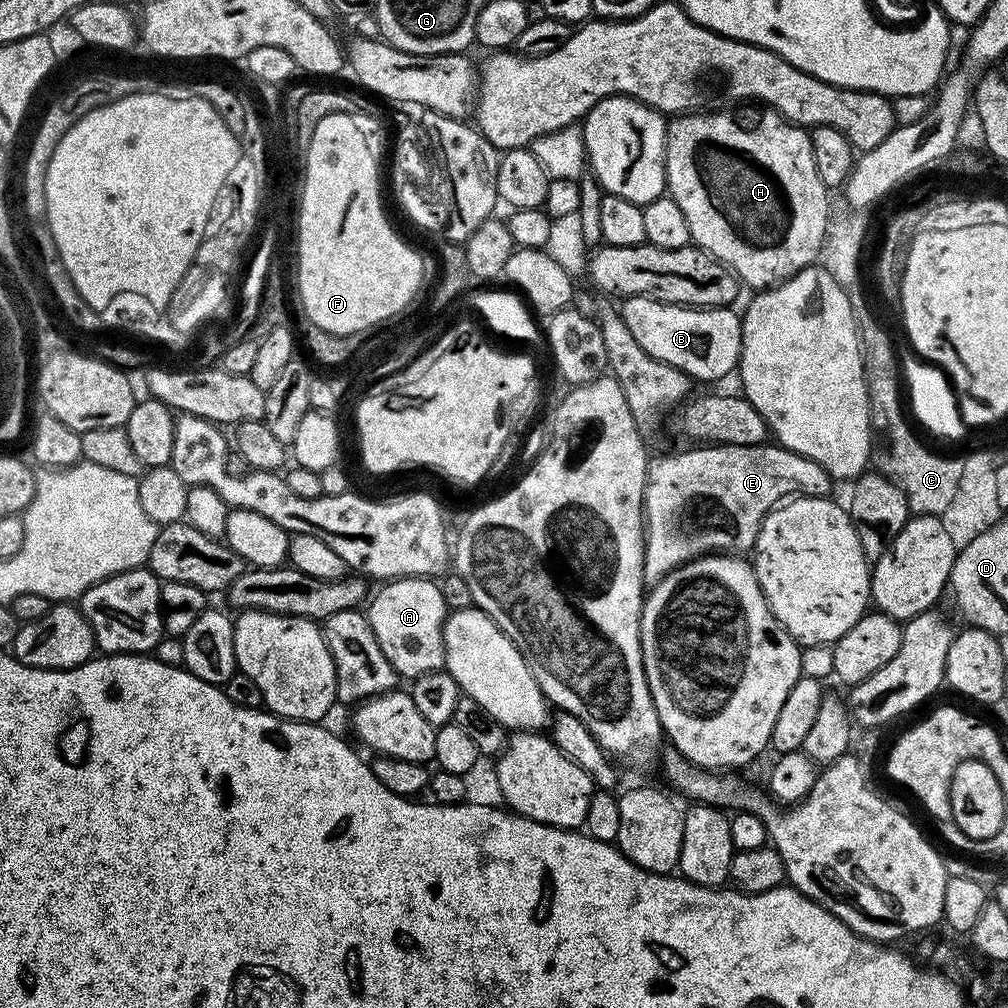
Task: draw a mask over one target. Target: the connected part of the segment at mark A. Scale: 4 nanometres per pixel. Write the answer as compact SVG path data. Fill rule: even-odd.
M401 576L399 580L390 580L376 597L371 597L366 608L370 622L370 630L374 630L374 638L378 638L378 646L382 646L382 654L390 658L390 666L394 666L397 677L415 678L422 674L438 672L444 668L444 619L450 609L442 598L442 590L435 579L422 576Z

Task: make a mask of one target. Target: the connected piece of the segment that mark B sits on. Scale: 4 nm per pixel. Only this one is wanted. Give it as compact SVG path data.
M630 296L619 305L620 317L626 322L630 334L634 334L634 342L650 354L650 358L658 358L686 375L693 381L720 380L737 371L742 350L742 320L732 313L731 307L726 308L693 308L682 304L664 304L660 300L652 300L649 296Z

